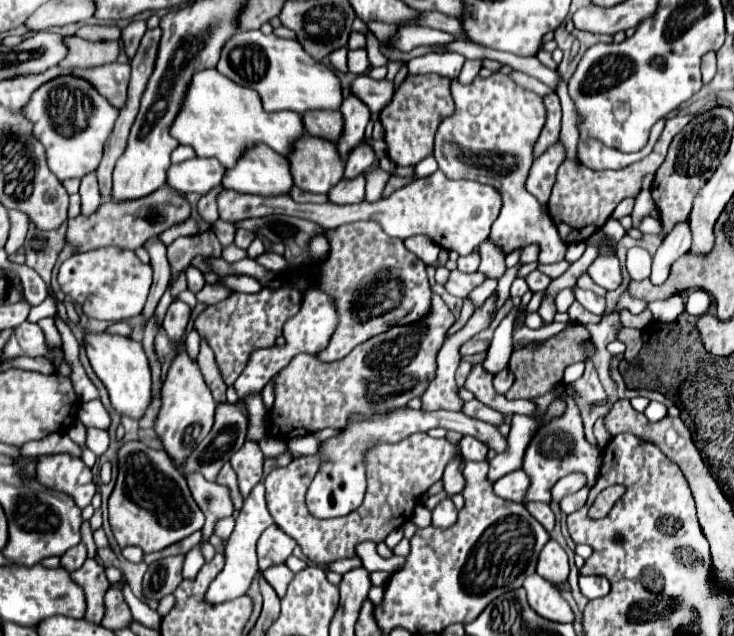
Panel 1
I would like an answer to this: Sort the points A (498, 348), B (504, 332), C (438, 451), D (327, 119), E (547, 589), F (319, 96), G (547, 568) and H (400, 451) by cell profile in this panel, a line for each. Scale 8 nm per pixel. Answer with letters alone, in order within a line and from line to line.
A B
C H
D
E
F
G

